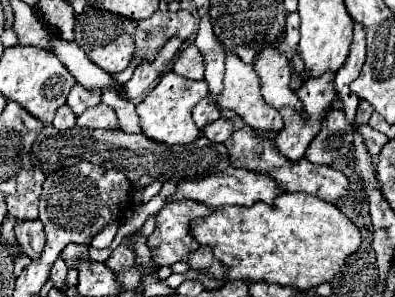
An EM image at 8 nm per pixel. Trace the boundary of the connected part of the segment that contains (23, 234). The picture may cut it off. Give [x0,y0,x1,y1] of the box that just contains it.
[16,220,44,260]

